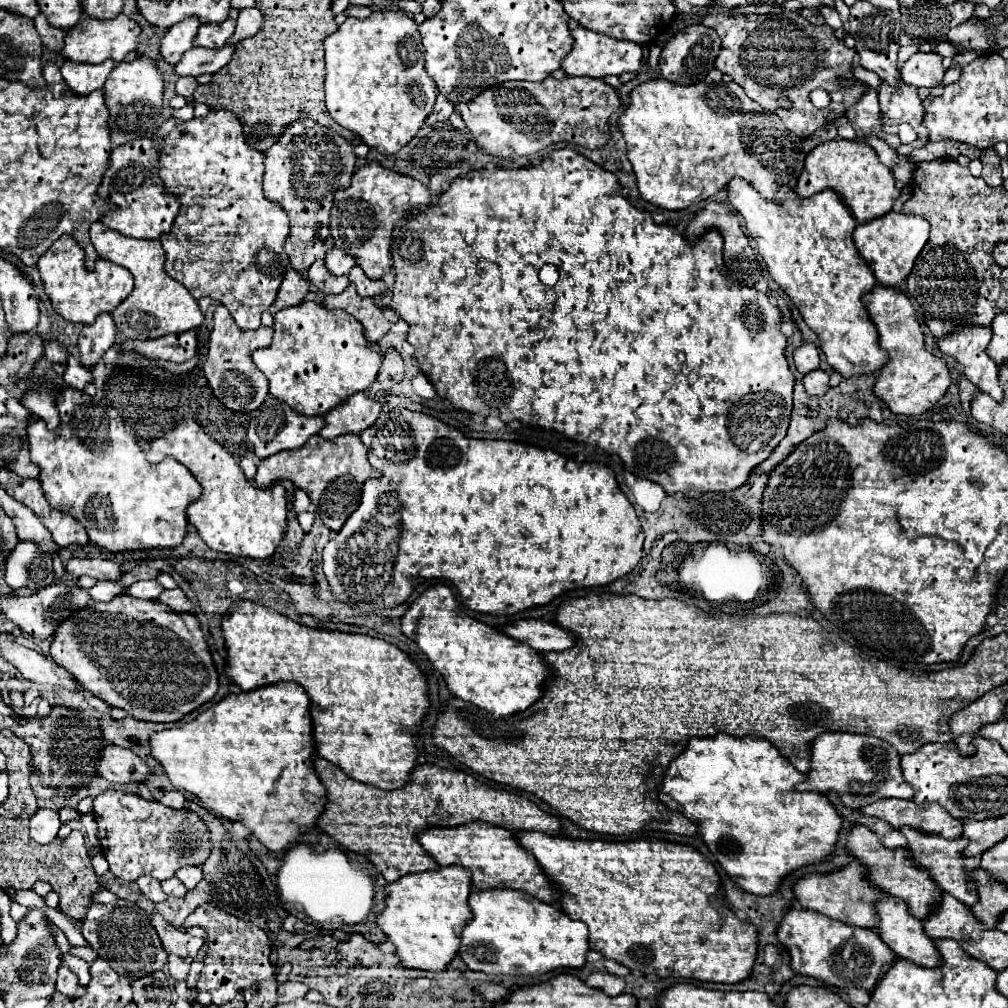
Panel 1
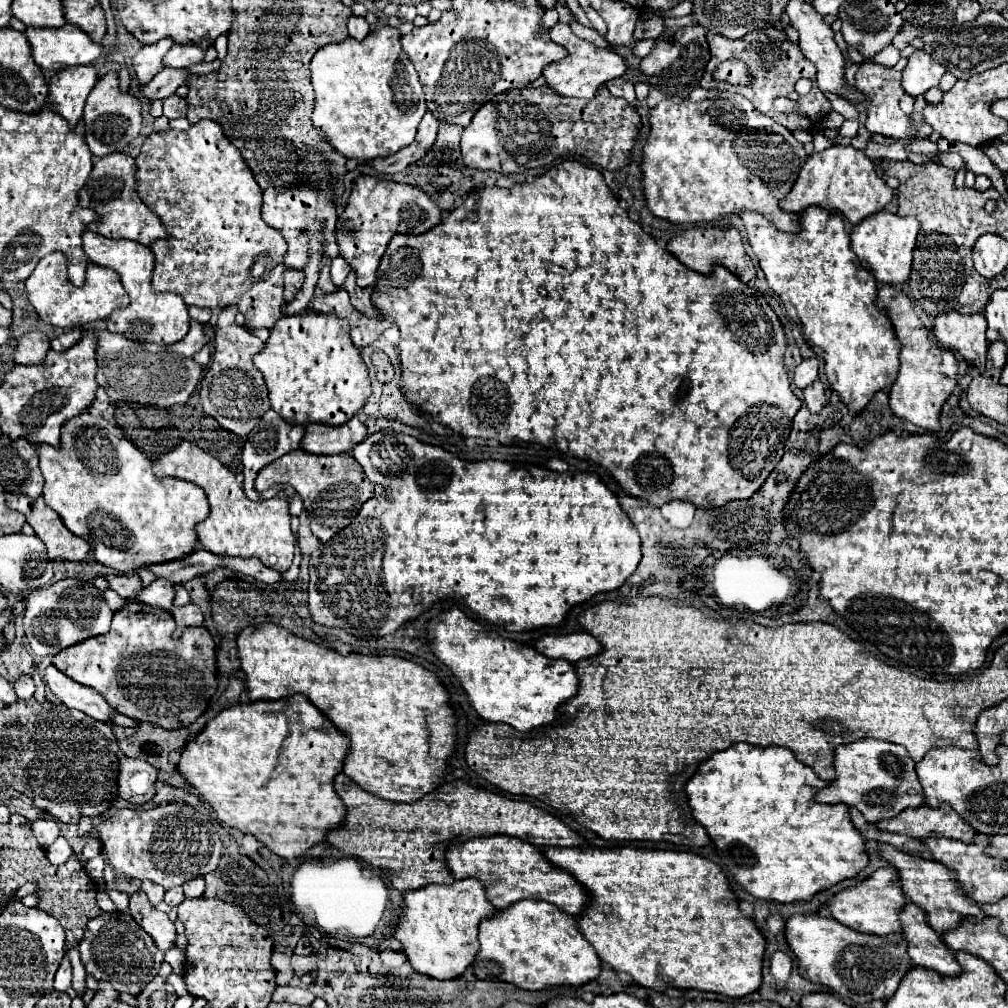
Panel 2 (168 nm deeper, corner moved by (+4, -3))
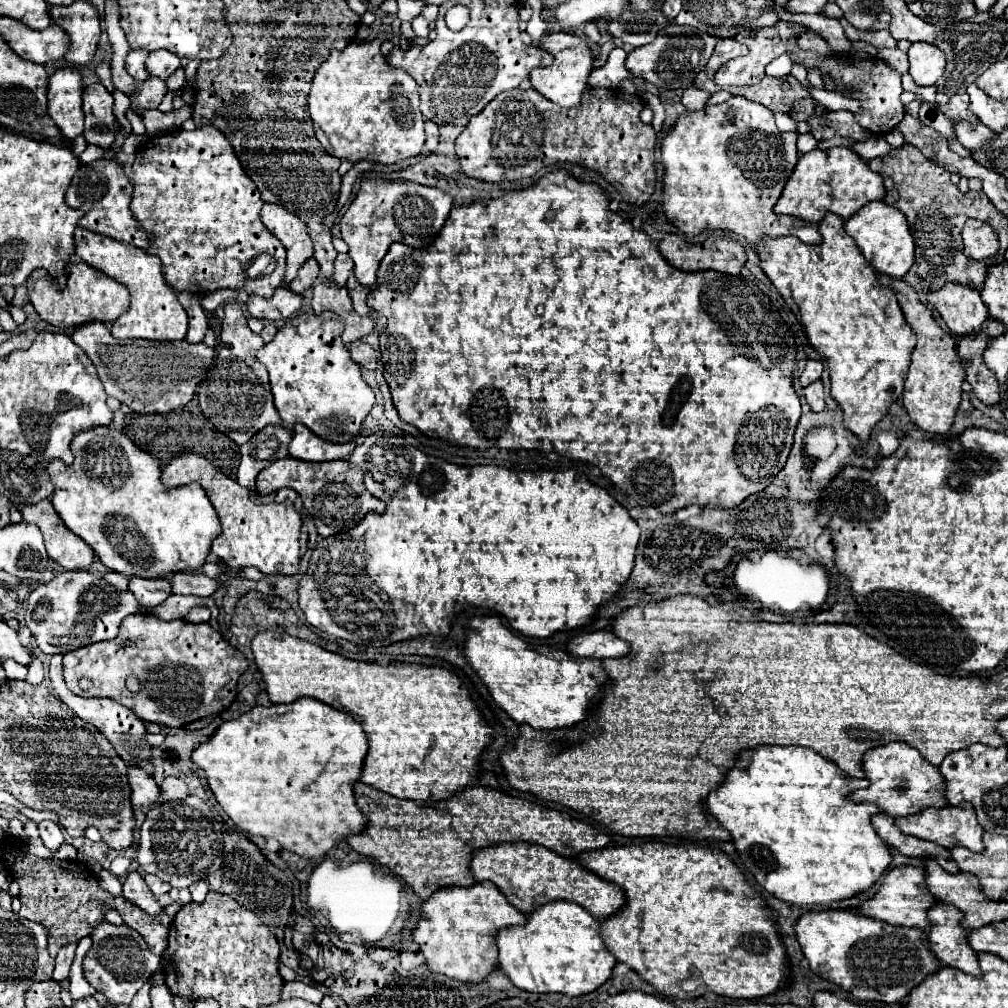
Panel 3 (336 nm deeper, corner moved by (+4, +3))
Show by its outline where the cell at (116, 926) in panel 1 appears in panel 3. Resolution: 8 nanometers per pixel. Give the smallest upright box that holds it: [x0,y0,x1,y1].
[83,923,161,1003]

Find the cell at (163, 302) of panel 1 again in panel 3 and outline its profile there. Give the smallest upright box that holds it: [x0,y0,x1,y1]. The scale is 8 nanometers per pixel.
[75,227,187,341]

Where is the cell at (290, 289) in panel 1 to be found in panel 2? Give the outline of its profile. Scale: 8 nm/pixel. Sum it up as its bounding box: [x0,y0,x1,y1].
[285,269,305,303]

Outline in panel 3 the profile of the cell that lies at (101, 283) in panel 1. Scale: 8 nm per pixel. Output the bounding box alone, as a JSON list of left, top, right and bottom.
[27,261,129,329]

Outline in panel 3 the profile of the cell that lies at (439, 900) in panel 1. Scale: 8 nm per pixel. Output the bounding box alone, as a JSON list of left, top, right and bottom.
[413,881,527,983]

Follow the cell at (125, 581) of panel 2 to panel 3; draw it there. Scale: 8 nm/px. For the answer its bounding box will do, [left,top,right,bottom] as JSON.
[129,579,173,609]

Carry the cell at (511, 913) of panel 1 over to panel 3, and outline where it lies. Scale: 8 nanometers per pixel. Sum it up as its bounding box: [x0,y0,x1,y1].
[497,901,617,997]

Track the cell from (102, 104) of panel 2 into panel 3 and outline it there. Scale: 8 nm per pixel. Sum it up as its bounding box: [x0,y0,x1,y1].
[83,81,115,147]

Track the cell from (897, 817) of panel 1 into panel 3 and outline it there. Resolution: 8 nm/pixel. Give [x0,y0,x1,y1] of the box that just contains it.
[895,803,985,853]

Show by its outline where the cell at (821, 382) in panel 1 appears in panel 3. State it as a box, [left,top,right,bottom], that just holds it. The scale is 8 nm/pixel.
[803,381,825,411]

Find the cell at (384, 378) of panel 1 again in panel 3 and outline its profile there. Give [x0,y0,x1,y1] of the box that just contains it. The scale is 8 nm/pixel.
[349,341,377,369]

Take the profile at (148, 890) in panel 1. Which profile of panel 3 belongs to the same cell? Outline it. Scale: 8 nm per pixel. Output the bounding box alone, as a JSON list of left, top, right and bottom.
[145,875,169,897]

